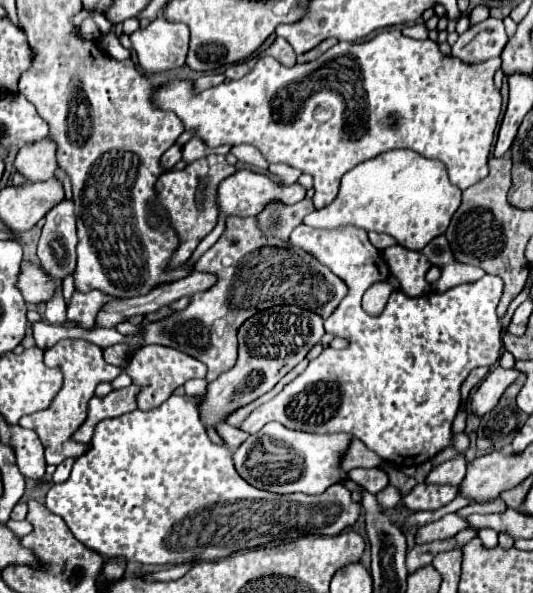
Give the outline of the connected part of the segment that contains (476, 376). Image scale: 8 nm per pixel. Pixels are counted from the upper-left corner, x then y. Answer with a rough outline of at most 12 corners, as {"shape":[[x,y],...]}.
{"shape":[[478,367],[462,385],[462,399],[486,377],[488,367]]}

